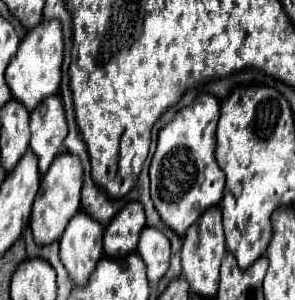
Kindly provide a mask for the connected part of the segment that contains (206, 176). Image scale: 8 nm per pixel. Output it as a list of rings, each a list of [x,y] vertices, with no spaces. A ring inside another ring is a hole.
[[[203,93],[191,105],[183,107],[171,123],[159,131],[157,151],[151,159],[151,199],[163,223],[175,233],[185,235],[197,217],[217,205],[225,189],[225,173],[215,161],[215,131],[219,119],[219,101]]]

